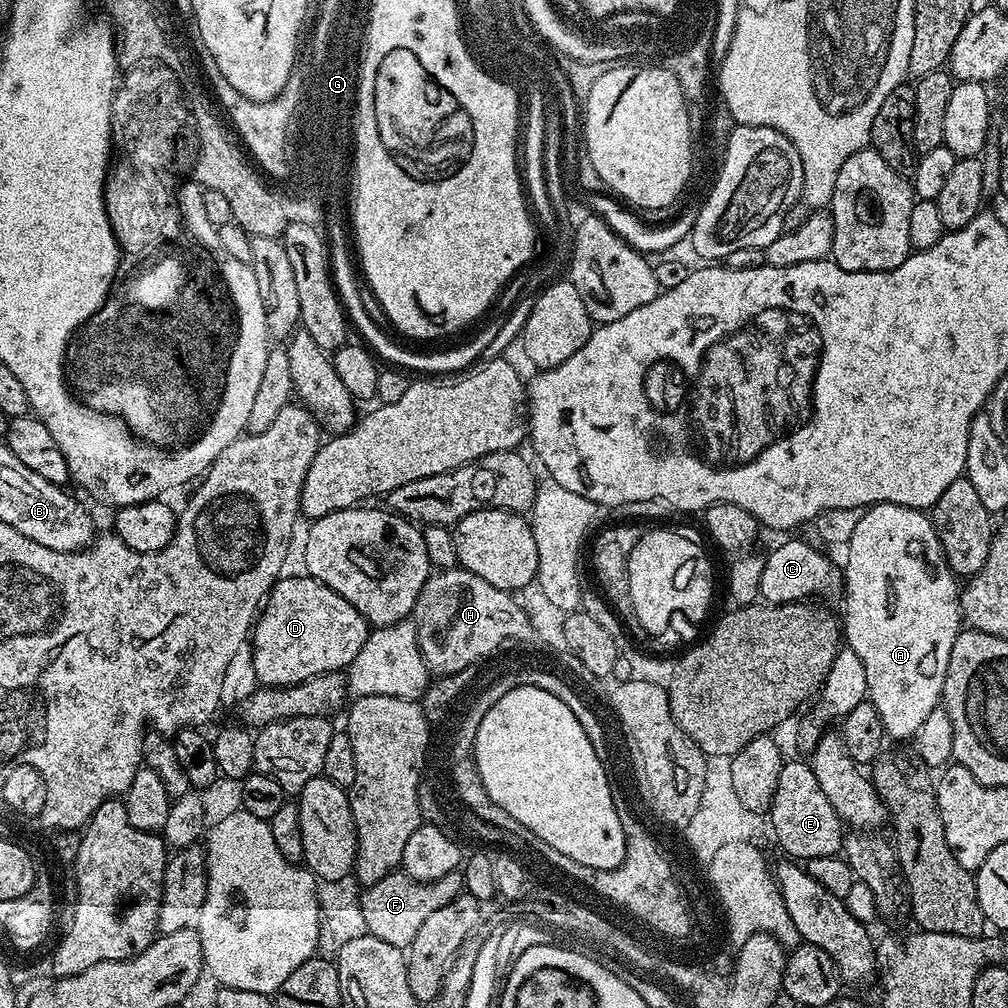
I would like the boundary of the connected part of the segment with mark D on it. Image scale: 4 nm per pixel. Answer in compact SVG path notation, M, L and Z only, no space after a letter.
M299 575L277 580L250 633L255 683L265 688L285 688L306 678L347 670L358 658L370 631L368 619L358 614L342 594L334 594L330 586L310 575Z

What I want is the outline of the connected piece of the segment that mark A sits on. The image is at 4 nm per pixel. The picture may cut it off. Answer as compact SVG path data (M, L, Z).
M873 504L861 511L858 526L854 526L854 534L848 539L846 545L848 561L842 564L842 595L844 594L844 616L842 615L842 636L847 647L852 648L858 658L862 660L863 669L866 670L867 699L872 701L874 710L878 710L878 718L882 718L882 726L889 737L896 740L911 741L916 731L926 722L930 710L934 710L941 703L946 682L946 666L950 666L950 650L954 647L954 638L962 630L962 617L960 614L960 590L958 577L948 568L945 560L940 534L933 524L931 515L919 508L907 508L897 504Z

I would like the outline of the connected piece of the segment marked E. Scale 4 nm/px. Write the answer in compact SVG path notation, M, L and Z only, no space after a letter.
M785 759L778 774L778 790L774 790L771 816L772 832L776 835L781 850L785 852L783 855L793 861L806 862L810 858L826 858L837 855L843 849L845 825L834 806L830 806L822 786L818 786L818 778L814 778L814 770L807 759Z

